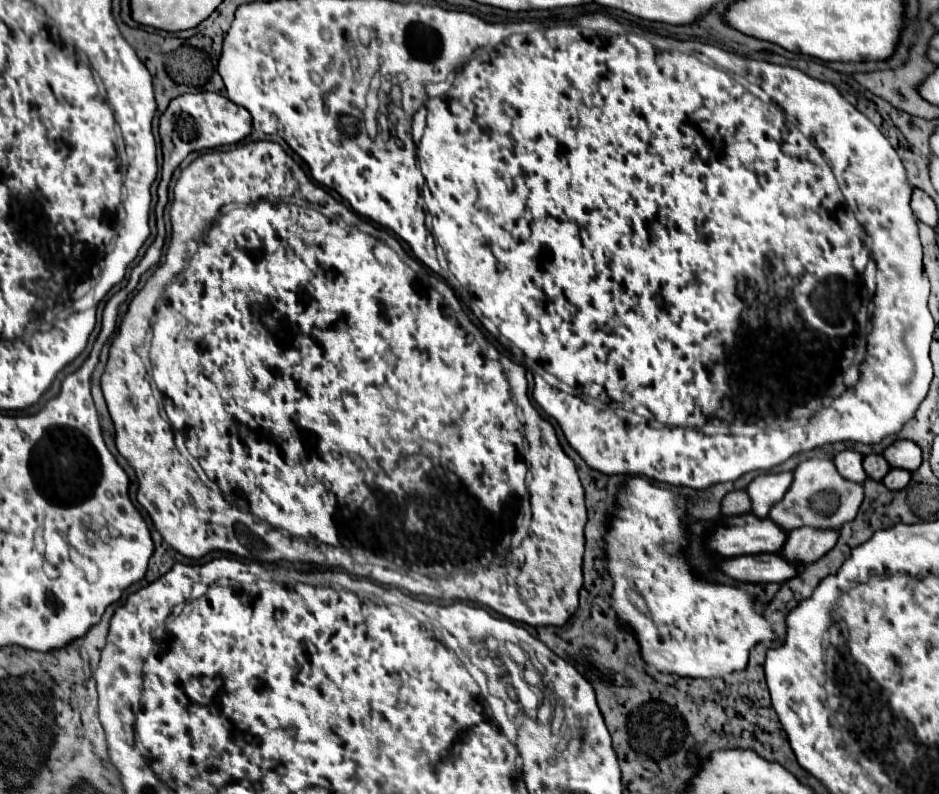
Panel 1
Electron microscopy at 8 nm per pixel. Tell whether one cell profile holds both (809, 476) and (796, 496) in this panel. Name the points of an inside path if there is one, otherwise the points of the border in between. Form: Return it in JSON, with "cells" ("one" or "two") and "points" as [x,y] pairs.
{"cells":"one","points":[[800,483]]}

